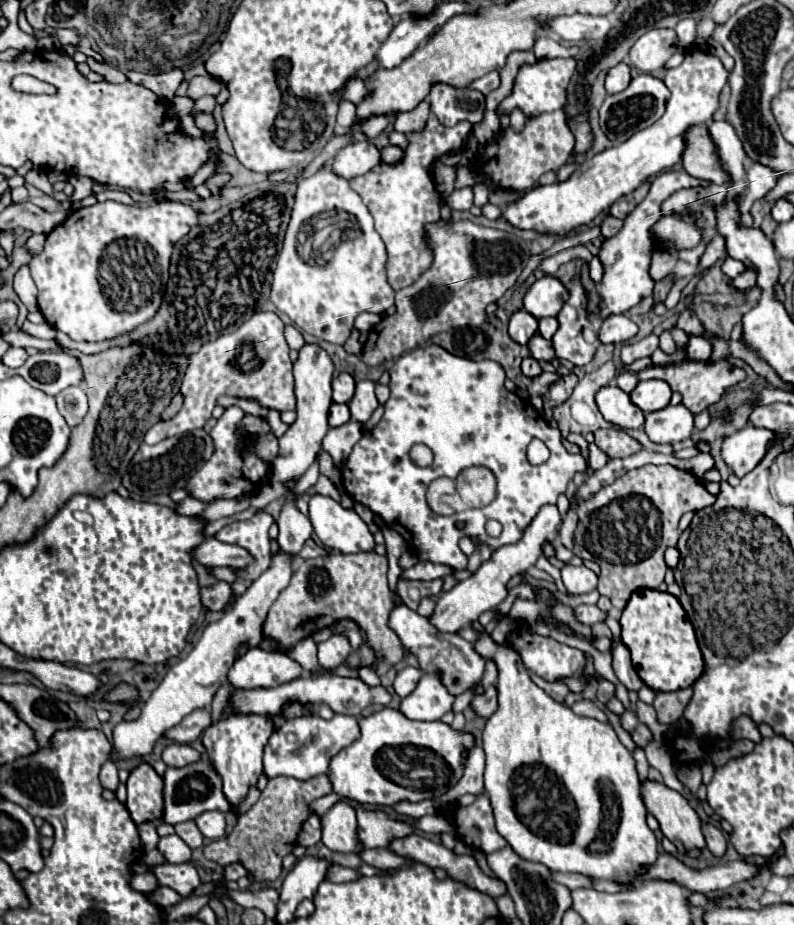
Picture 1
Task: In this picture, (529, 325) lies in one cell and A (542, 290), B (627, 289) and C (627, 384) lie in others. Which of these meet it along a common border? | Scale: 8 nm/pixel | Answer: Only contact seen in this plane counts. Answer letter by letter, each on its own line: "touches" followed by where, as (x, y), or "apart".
A: touches (530, 314)
B: apart
C: apart

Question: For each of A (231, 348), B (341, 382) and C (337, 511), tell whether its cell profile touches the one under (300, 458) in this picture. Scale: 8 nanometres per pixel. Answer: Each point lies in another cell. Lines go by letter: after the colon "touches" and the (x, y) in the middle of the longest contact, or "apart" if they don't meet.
A: touches (293, 385)
B: touches (331, 390)
C: apart

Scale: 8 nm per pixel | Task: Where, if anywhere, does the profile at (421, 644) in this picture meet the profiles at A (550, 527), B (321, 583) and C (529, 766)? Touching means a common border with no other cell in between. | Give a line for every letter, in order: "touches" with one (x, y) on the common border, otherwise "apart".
A: touches (439, 630)
B: touches (392, 629)
C: touches (478, 653)

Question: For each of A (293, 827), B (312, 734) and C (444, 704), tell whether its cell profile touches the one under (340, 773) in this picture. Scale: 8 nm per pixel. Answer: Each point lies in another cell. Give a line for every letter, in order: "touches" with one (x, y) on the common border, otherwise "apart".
A: touches (329, 782)
B: touches (346, 746)
C: touches (417, 719)

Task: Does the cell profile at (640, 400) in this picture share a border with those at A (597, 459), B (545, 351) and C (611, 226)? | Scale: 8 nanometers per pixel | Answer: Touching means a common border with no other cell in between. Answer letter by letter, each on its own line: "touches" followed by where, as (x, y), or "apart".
A: apart
B: apart
C: apart

